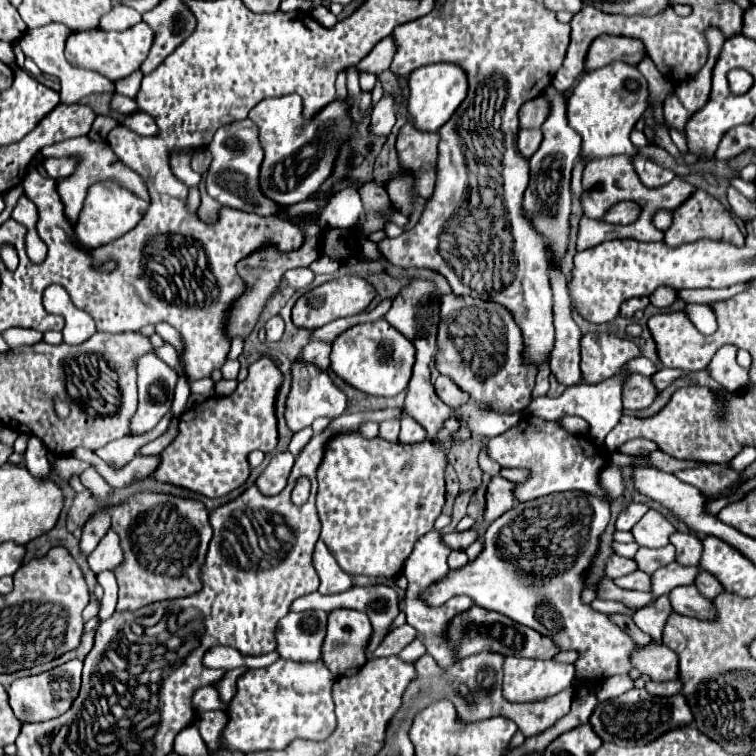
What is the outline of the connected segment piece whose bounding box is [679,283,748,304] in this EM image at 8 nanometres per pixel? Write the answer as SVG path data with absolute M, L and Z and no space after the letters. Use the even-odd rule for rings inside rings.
M739 283L724 289L683 289L679 292L679 295L685 303L707 304L729 299L744 291L747 287L747 284Z

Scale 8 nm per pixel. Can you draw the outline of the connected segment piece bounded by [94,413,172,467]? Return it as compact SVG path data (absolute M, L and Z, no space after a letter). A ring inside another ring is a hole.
M168 413L168 415L158 423L158 427L152 429L152 431L148 431L144 437L130 437L130 435L126 435L126 437L120 437L120 439L116 439L116 441L110 441L108 445L96 449L94 453L96 453L102 461L106 461L106 463L110 463L110 465L114 465L114 467L122 467L122 465L126 465L126 463L138 453L138 449L140 449L144 443L156 439L160 433L164 433L164 431L168 429L170 417L172 417L172 413Z

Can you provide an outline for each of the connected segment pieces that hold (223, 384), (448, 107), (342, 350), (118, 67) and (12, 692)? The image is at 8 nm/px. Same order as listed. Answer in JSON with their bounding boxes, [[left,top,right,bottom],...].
[[215,379,238,397],[408,63,468,131],[330,319,416,397],[66,21,154,83],[8,659,82,723]]

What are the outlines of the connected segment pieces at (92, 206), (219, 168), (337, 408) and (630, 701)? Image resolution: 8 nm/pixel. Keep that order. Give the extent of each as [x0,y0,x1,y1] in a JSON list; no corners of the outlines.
[[74,181,148,251],[206,119,284,215],[286,361,346,431],[590,689,692,747]]

